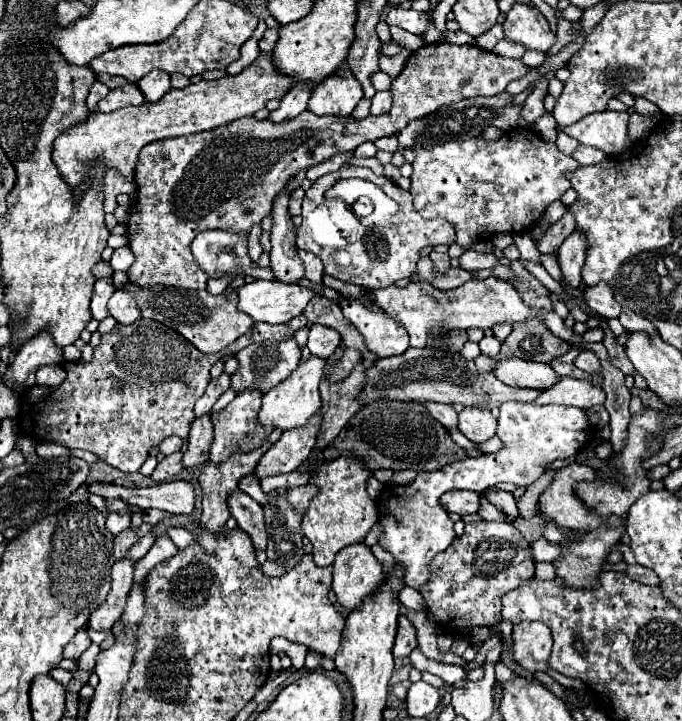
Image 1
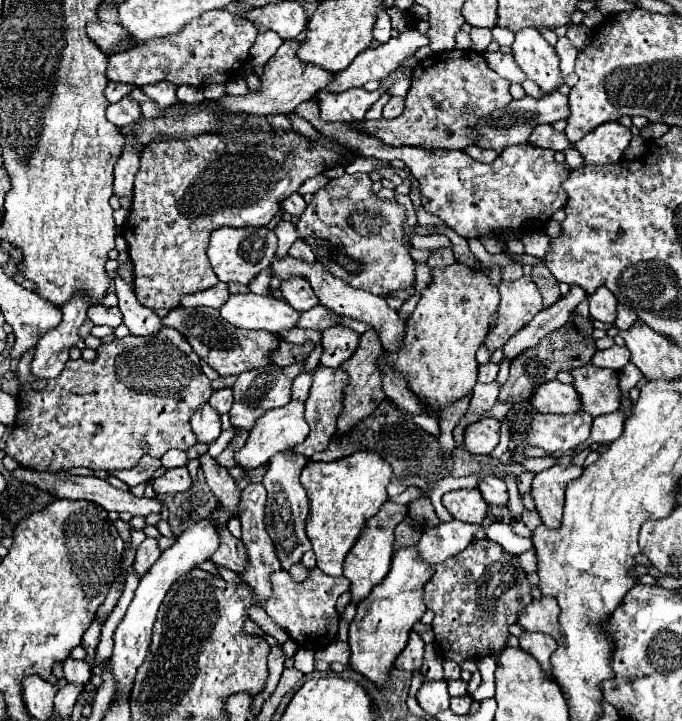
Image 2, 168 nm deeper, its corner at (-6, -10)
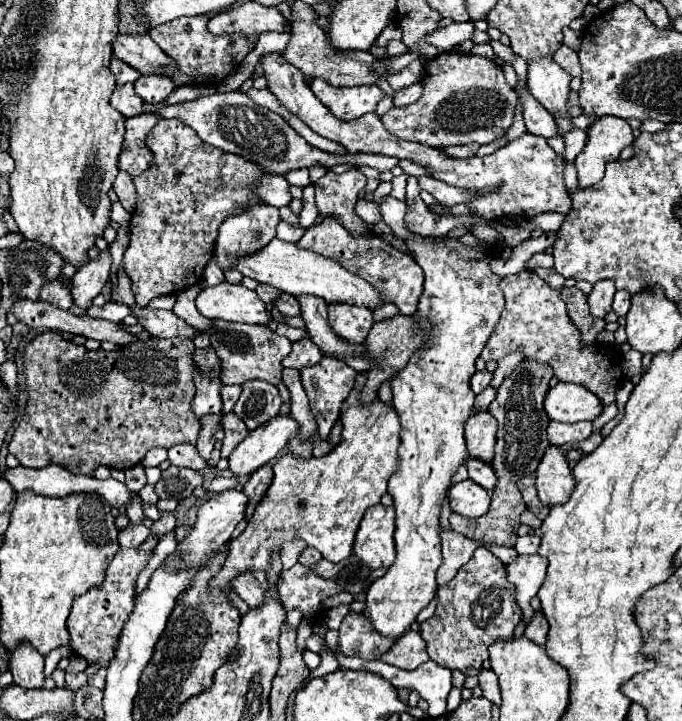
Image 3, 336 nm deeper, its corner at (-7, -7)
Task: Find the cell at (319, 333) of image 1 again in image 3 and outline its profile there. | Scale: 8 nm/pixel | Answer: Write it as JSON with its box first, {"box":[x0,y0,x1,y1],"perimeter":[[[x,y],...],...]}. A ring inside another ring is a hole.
{"box":[328,303,374,345],"perimeter":[[[332,303],[328,307],[330,329],[350,345],[362,345],[374,319],[372,311],[366,307],[346,307]]]}

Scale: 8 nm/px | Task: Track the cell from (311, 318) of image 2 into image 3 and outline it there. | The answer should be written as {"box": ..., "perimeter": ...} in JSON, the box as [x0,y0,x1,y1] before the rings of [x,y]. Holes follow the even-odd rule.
{"box":[274,293,300,317],"perimeter":[[[282,293],[282,297],[278,301],[274,301],[274,305],[280,309],[280,313],[284,317],[298,317],[300,315],[298,301],[292,295],[288,295],[288,293]]]}

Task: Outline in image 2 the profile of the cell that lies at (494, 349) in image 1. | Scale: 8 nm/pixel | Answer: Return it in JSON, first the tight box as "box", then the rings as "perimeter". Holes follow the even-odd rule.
{"box":[477,362,499,384],"perimeter":[[[487,362],[483,366],[479,366],[479,378],[477,382],[483,382],[483,384],[489,384],[497,378],[497,372],[499,372],[499,366],[493,364],[493,362]]]}

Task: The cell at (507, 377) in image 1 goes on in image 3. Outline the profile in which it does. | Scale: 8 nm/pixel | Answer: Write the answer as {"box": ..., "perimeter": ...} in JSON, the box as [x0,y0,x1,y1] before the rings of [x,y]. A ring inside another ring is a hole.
{"box":[544,381,602,423],"perimeter":[[[560,381],[548,389],[544,409],[552,421],[576,423],[594,421],[602,413],[602,403],[588,389]]]}

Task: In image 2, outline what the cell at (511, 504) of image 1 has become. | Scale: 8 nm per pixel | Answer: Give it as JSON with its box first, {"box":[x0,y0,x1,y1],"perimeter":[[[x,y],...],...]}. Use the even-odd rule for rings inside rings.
{"box":[477,476,509,506],"perimeter":[[[481,476],[477,480],[477,488],[483,494],[487,504],[495,504],[495,506],[505,506],[509,496],[507,496],[507,486],[501,478],[495,476]]]}

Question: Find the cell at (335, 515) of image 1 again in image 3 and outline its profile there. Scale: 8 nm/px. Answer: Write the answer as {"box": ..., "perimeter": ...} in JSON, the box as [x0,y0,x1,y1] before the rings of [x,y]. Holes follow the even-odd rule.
{"box":[210,373,402,591],"perimeter":[[[358,373],[356,387],[350,391],[346,405],[344,405],[346,409],[342,411],[342,423],[344,423],[342,443],[338,447],[334,447],[332,455],[324,455],[318,459],[316,457],[294,459],[294,455],[282,455],[276,461],[274,479],[266,497],[256,507],[244,533],[238,539],[230,541],[228,559],[226,559],[222,571],[212,577],[212,581],[210,581],[212,587],[226,591],[232,587],[230,581],[234,577],[238,577],[242,571],[254,571],[254,569],[264,571],[266,567],[270,567],[272,551],[280,551],[282,531],[290,533],[290,539],[294,539],[294,537],[304,539],[310,547],[318,549],[322,553],[322,557],[328,559],[330,563],[340,563],[342,559],[346,559],[352,553],[354,535],[358,531],[358,523],[360,523],[364,511],[370,505],[380,503],[380,497],[386,493],[386,483],[388,483],[390,475],[396,471],[396,465],[398,465],[396,449],[400,445],[400,429],[402,429],[396,411],[392,407],[388,407],[386,403],[382,403],[380,399],[374,399],[370,405],[360,405],[360,389],[364,387],[364,381],[366,381],[364,373]]]}

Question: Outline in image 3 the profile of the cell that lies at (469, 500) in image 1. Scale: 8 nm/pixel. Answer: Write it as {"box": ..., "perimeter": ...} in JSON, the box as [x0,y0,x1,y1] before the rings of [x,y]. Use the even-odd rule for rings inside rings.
{"box":[448,479,490,517],"perimeter":[[[470,479],[452,485],[448,497],[452,511],[462,517],[482,517],[482,513],[486,513],[490,507],[488,491]]]}

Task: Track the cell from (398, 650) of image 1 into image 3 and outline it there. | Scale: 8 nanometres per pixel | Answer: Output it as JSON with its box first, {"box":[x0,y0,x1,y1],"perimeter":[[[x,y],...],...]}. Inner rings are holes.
{"box":[378,631,428,669],"perimeter":[[[406,631],[406,635],[402,635],[384,655],[378,657],[380,661],[400,667],[400,669],[416,669],[420,663],[426,663],[428,651],[426,651],[426,643],[420,637],[418,631]]]}

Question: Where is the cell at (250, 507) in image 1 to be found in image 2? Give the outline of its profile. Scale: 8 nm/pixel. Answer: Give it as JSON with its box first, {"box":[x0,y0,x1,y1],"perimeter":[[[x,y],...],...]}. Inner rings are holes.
{"box":[199,454,241,516],"perimeter":[[[209,454],[199,456],[199,462],[201,462],[201,470],[205,474],[205,480],[207,480],[211,492],[219,498],[221,506],[225,506],[235,516],[237,506],[239,506],[239,494],[241,494],[235,480],[229,476],[227,468],[219,466],[217,460],[211,458]]]}

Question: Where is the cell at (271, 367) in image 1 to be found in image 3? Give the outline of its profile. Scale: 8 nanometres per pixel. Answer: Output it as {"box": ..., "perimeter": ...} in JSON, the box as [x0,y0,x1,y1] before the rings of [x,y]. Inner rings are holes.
{"box":[232,381,282,431],"perimeter":[[[246,381],[242,383],[242,395],[232,411],[252,431],[266,423],[268,419],[276,417],[280,413],[280,405],[282,399],[274,385],[264,381]]]}

